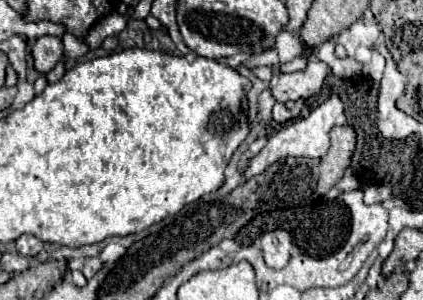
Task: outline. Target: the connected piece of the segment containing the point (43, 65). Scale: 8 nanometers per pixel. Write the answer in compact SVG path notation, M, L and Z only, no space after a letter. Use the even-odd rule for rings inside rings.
M41 36L35 40L31 56L35 70L39 74L47 74L63 58L63 44L57 36Z

